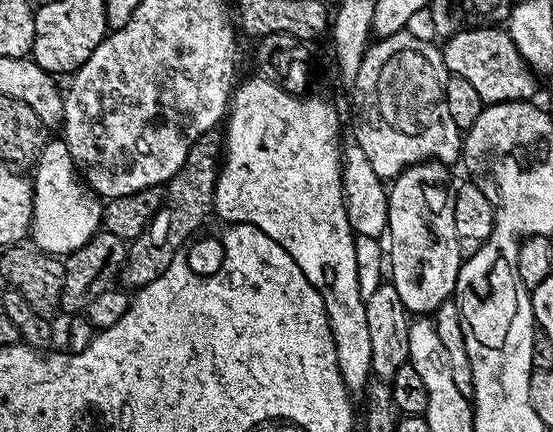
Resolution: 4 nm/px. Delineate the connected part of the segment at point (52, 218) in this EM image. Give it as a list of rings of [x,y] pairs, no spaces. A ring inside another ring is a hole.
[[[52,138],[43,146],[43,151],[34,164],[33,213],[29,239],[38,250],[56,257],[72,255],[85,241],[100,230],[104,204],[81,178],[67,144],[62,138]]]

